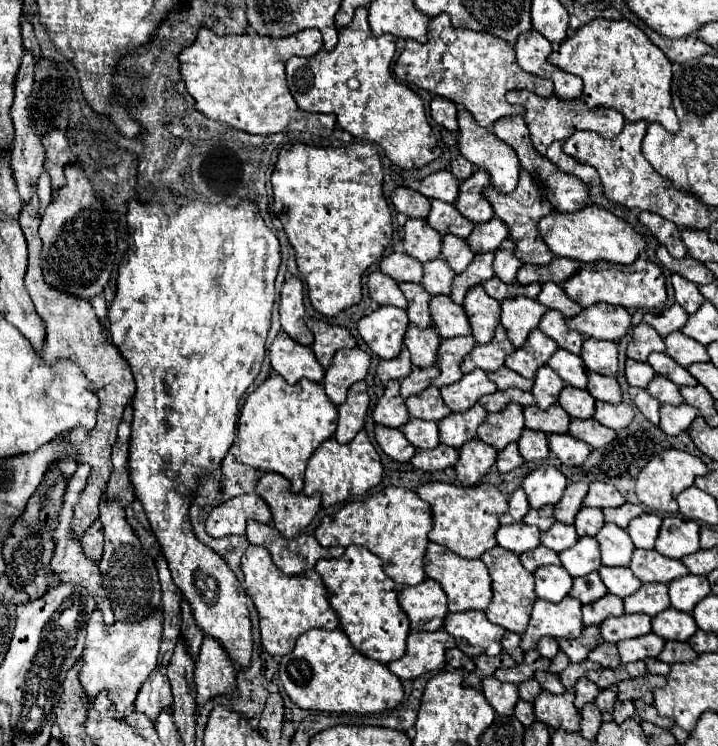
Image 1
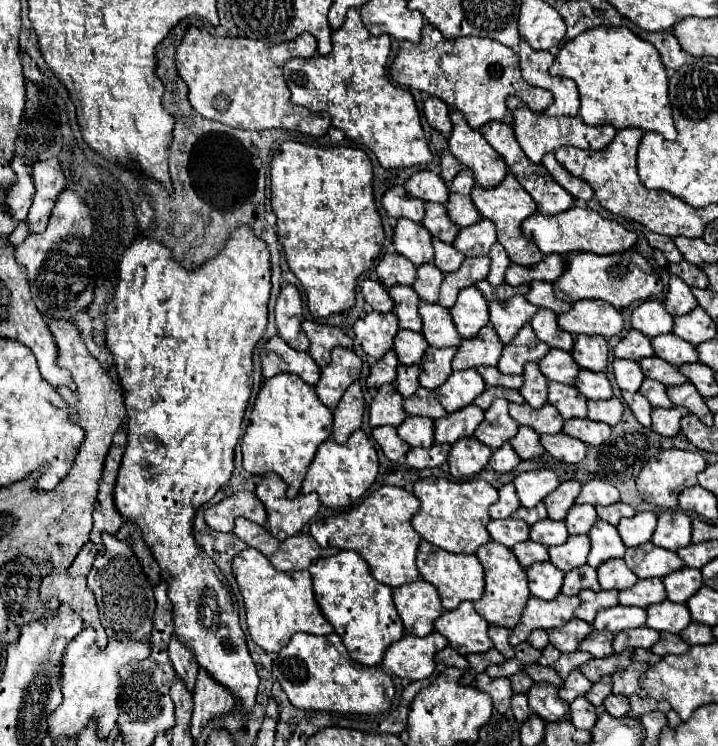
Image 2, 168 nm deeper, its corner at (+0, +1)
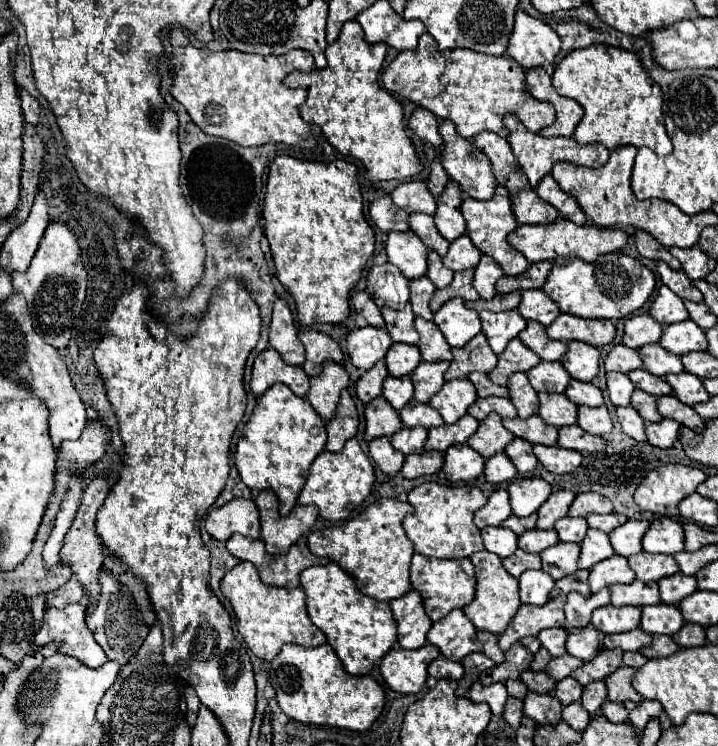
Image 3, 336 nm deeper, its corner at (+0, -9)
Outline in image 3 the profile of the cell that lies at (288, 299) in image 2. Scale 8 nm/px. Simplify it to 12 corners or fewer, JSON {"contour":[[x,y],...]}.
{"contour":[[288,302],[272,308],[270,348],[290,366],[304,362]]}

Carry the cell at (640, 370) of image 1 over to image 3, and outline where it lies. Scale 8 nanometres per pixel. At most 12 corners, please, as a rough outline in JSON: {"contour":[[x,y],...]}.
{"contour":[[622,372],[606,374],[610,402],[630,404],[634,384]]}

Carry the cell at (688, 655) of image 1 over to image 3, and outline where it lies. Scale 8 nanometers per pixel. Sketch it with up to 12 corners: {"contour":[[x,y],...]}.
{"contour":[[652,636],[640,650],[646,658],[664,658],[678,650],[670,636]]}

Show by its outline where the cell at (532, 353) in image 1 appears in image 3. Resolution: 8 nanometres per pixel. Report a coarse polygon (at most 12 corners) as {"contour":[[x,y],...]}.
{"contour":[[512,338],[488,378],[506,386],[514,372],[528,372],[540,358]]}

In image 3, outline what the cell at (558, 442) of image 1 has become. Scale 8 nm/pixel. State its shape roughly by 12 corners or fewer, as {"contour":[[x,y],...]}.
{"contour":[[534,446],[536,458],[554,474],[568,474],[582,454],[558,446]]}

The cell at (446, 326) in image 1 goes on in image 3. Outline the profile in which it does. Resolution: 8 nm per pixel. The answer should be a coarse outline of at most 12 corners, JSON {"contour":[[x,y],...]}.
{"contour":[[414,320],[424,362],[452,360],[450,346],[436,324]]}

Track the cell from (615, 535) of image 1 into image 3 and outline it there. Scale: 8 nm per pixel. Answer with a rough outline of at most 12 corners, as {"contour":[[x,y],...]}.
{"contour":[[588,528],[578,568],[590,570],[614,554],[608,534]]}

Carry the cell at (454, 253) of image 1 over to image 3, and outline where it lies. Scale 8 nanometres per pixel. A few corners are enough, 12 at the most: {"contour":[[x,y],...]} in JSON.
{"contour":[[430,250],[426,276],[436,288],[446,288],[454,272]]}

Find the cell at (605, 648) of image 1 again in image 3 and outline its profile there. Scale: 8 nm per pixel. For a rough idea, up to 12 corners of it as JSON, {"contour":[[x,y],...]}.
{"contour":[[592,624],[568,630],[568,654],[590,662],[604,632]]}

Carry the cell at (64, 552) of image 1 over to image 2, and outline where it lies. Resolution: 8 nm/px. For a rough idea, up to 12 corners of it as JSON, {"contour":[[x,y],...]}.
{"contour":[[52,568],[42,580],[42,600],[56,596],[96,628],[96,644],[108,636],[98,618],[96,596],[84,576]]}

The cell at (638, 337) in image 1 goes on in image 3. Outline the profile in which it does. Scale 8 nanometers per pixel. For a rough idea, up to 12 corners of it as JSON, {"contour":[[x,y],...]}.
{"contour":[[614,346],[604,358],[606,372],[642,368],[638,350]]}

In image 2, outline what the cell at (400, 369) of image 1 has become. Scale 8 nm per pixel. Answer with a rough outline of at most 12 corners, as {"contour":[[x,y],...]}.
{"contour":[[390,350],[370,368],[368,388],[396,380],[398,358]]}

